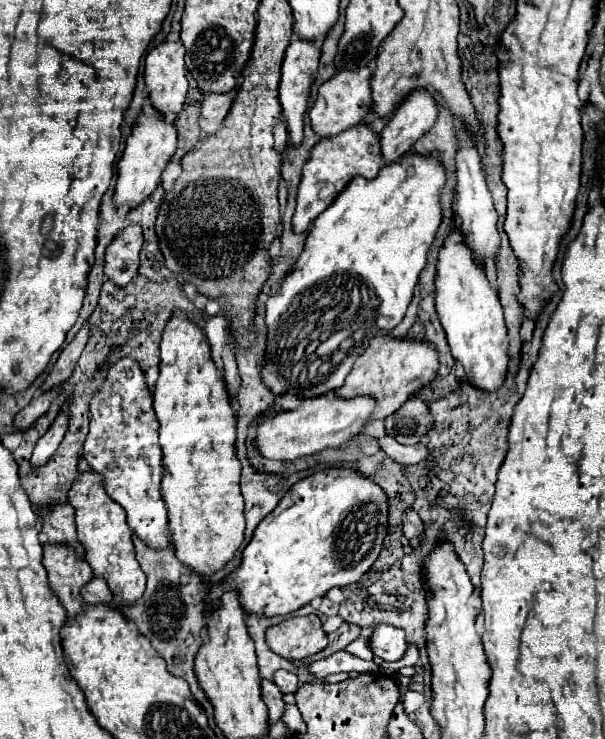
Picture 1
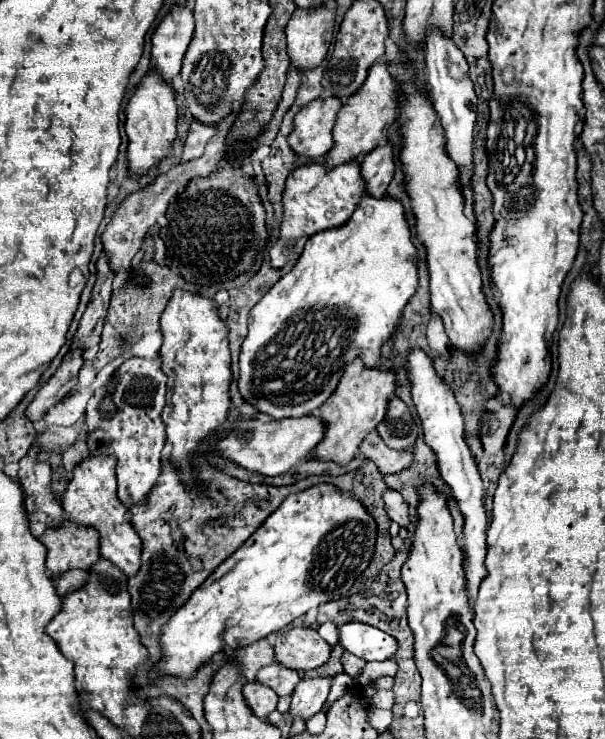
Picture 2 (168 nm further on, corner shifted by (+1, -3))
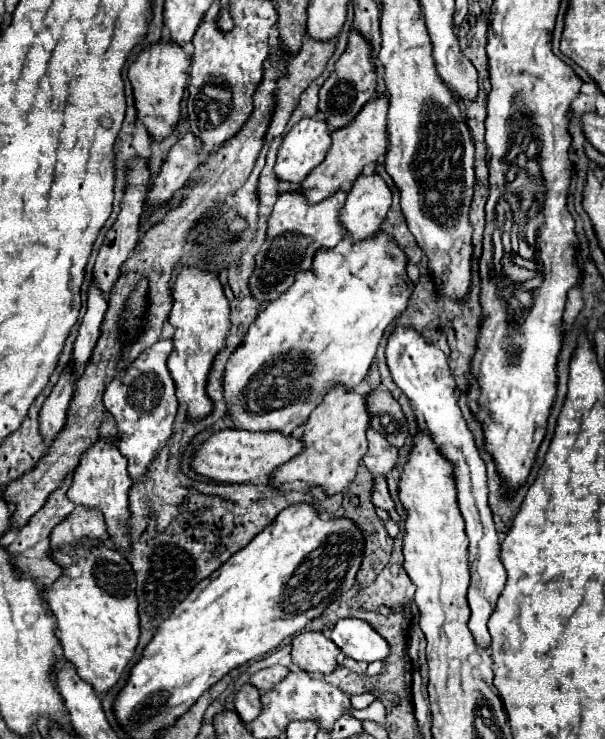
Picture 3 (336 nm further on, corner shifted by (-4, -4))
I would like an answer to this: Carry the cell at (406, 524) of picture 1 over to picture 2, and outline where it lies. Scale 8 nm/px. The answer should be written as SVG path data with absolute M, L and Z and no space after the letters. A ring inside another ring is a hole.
M387 489L385 495L383 495L383 501L385 501L385 507L387 507L387 513L389 513L391 521L395 521L399 527L407 529L409 523L411 523L409 521L409 505L401 497L401 493L397 493L393 489Z

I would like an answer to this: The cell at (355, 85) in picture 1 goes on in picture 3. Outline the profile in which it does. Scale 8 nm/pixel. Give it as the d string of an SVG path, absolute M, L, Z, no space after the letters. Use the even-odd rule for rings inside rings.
M300 120L284 136L284 142L278 148L274 166L276 178L282 182L300 184L312 172L312 168L316 168L324 160L330 144L332 138L324 120Z

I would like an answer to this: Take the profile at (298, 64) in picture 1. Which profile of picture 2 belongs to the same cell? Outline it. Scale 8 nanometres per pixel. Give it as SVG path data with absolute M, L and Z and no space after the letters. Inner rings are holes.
M317 7L311 11L305 9L297 9L291 17L291 21L287 23L287 53L291 59L291 67L299 67L299 71L309 71L315 69L323 63L325 55L327 55L327 47L331 43L333 37L333 23L335 23L335 7Z

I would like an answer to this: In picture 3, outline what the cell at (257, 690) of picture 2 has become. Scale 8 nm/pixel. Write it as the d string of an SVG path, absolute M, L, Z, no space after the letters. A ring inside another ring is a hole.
M244 684L234 696L234 712L238 712L240 720L252 722L262 710L260 692L252 684Z

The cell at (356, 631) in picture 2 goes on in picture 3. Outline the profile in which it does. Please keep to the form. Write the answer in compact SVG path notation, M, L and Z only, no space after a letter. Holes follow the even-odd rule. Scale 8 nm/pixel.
M346 618L338 620L332 628L332 642L338 644L338 648L354 658L354 660L364 660L364 662L374 662L374 660L384 660L388 656L388 642L364 620L356 618Z

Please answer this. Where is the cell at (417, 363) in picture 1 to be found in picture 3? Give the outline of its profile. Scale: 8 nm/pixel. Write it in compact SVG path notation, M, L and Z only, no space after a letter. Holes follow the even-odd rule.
M332 388L324 400L312 410L308 422L304 424L304 434L300 436L304 448L298 452L296 458L282 464L272 476L270 484L276 490L282 490L288 482L304 482L312 488L322 488L326 496L340 494L350 488L356 468L366 454L366 428L368 428L368 410L366 410L366 396L346 392L344 388Z

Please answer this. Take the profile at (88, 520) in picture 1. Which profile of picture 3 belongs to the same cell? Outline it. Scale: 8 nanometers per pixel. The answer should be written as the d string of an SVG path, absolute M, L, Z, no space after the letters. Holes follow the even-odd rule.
M98 438L96 444L92 444L92 448L88 448L88 452L84 452L80 456L80 464L74 472L74 480L72 486L68 490L68 498L72 502L78 502L82 506L90 506L90 508L100 508L108 526L108 532L112 536L114 548L124 552L130 548L130 538L128 538L128 490L132 486L132 480L128 476L126 470L126 460L120 454L120 450L116 448L116 444L112 440L104 440Z

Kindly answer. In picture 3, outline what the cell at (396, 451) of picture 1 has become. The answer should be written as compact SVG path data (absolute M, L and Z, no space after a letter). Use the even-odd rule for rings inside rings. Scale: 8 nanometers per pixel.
M368 428L368 452L364 456L364 464L370 470L372 476L384 476L388 474L394 464L398 462L398 450L384 440L376 430Z

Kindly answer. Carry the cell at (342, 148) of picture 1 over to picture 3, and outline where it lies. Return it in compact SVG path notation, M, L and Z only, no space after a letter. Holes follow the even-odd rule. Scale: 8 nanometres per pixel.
M300 192L280 194L278 202L274 204L272 216L268 218L266 242L254 256L256 270L248 280L250 294L260 304L276 300L286 288L290 288L290 284L294 282L294 274L298 270L310 270L318 250L334 248L340 242L340 238L344 238L344 230L338 224L338 212L342 210L344 200L346 192L336 192L328 200L310 206Z

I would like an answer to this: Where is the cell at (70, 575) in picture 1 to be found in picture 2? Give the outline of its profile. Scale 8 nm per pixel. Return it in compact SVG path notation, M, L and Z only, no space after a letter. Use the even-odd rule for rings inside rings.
M65 521L59 527L47 529L39 541L47 547L45 567L49 569L49 575L53 579L69 569L89 569L93 563L99 561L99 533L95 533L91 527L79 527L71 521Z

